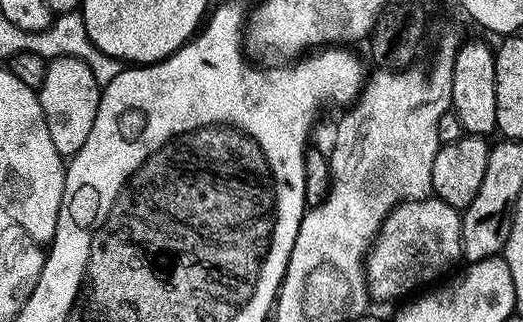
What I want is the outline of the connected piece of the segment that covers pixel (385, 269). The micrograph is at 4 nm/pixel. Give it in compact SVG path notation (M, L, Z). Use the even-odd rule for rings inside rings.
M436 197L400 203L383 221L365 256L365 284L370 300L374 304L393 303L412 296L416 287L444 280L448 271L462 262L461 216L460 210Z

